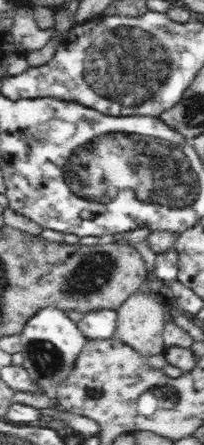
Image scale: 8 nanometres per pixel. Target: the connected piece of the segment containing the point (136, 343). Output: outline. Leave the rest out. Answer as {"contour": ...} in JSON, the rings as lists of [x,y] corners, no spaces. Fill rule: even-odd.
{"contour":[[[133,293],[117,311],[117,325],[115,337],[125,345],[135,349],[137,354],[145,358],[160,355],[164,350],[163,330],[168,320],[166,305],[155,300],[149,293]]]}

